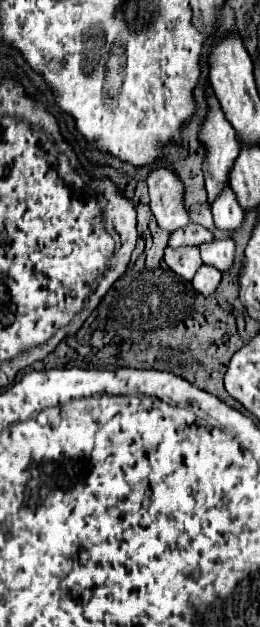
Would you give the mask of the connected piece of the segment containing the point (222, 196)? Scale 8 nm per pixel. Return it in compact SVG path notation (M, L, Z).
M223 184L219 196L211 202L211 210L215 226L221 230L237 230L243 222L243 208L239 206L229 184Z

